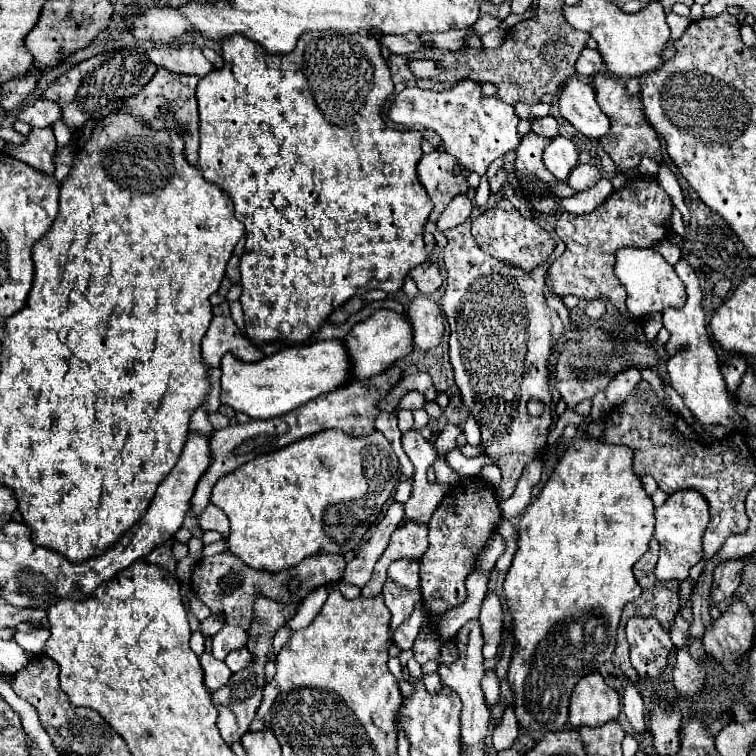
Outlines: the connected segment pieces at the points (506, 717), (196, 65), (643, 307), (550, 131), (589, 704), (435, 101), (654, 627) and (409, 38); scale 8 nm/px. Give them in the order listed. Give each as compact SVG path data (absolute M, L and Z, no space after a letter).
M510 704L504 711L501 722L493 731L492 743L499 752L510 748L519 734L519 724L514 707Z
M187 44L157 46L157 48L151 48L147 52L147 56L159 68L165 68L175 74L205 76L213 70L213 66L207 62L207 58L199 50L199 46L187 46Z
M621 248L617 250L615 274L627 290L627 310L633 318L643 318L653 312L661 312L669 306L681 308L685 304L685 286L675 274L673 266L653 248Z
M553 116L535 118L535 120L531 122L531 130L533 130L535 134L547 136L547 138L553 138L553 136L557 136L557 134L559 134L559 130L557 130L557 122L555 122L555 118L553 118Z
M599 672L587 674L577 682L569 702L569 724L573 728L603 726L615 720L619 712L619 694L605 684Z
M459 80L445 92L405 88L395 96L387 116L391 122L401 126L425 126L435 130L443 140L445 152L451 154L463 170L477 172L481 176L493 160L507 152L515 152L519 146L519 118L515 116L513 106L497 100L495 96L485 98L477 80Z
M635 616L629 618L627 640L631 644L631 664L641 678L661 678L661 670L665 668L673 650L673 642L667 630L663 630L661 622L653 616Z
M401 34L401 36L381 36L379 38L381 46L389 48L393 54L413 54L427 44L421 42L419 34Z

